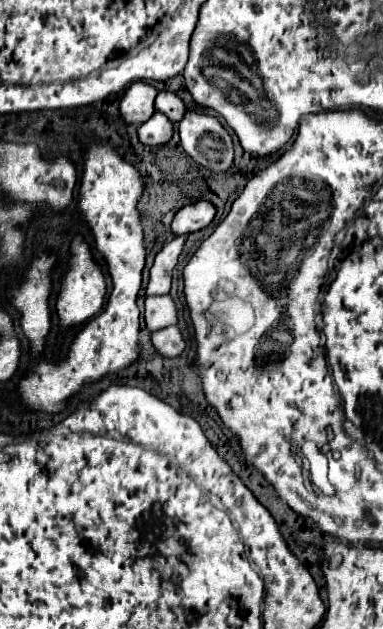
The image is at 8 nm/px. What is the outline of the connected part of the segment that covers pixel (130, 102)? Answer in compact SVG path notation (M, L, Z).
M139 81L127 87L127 91L119 101L119 113L123 121L135 123L135 125L147 121L155 113L155 107L153 107L155 97L157 97L157 89L149 83Z

